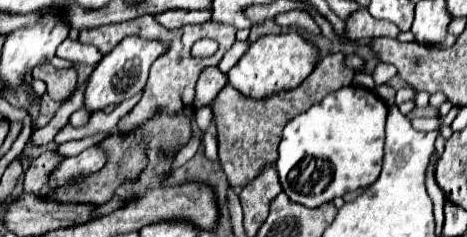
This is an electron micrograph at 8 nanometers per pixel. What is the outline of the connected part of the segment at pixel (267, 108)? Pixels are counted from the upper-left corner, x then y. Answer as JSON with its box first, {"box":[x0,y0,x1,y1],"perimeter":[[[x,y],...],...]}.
{"box":[213,52,355,190],"perimeter":[[[337,52],[331,56],[325,56],[319,60],[315,70],[293,90],[277,92],[271,98],[265,100],[253,100],[245,98],[239,90],[233,86],[225,86],[217,98],[213,100],[213,116],[215,116],[215,126],[217,126],[217,140],[219,140],[219,160],[221,168],[225,170],[229,184],[235,190],[241,190],[245,184],[249,184],[265,164],[277,160],[277,146],[279,146],[279,136],[283,132],[283,126],[287,120],[295,118],[297,114],[305,112],[313,104],[321,102],[329,92],[339,90],[343,86],[349,86],[353,80],[355,72],[345,64],[345,54]]]}

